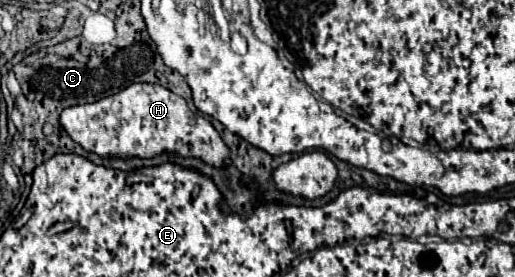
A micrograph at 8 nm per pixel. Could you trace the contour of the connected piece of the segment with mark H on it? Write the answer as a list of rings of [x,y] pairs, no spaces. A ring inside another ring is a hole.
[[[132,84],[112,96],[96,100],[92,104],[64,108],[60,114],[60,126],[76,144],[80,144],[84,150],[94,152],[102,158],[106,158],[106,156],[122,158],[122,160],[126,160],[126,158],[154,158],[162,152],[174,152],[174,154],[178,152],[184,158],[200,158],[208,166],[214,166],[214,168],[222,168],[230,160],[230,150],[222,142],[222,138],[218,136],[214,126],[202,114],[192,112],[182,96],[178,96],[158,84]]]

